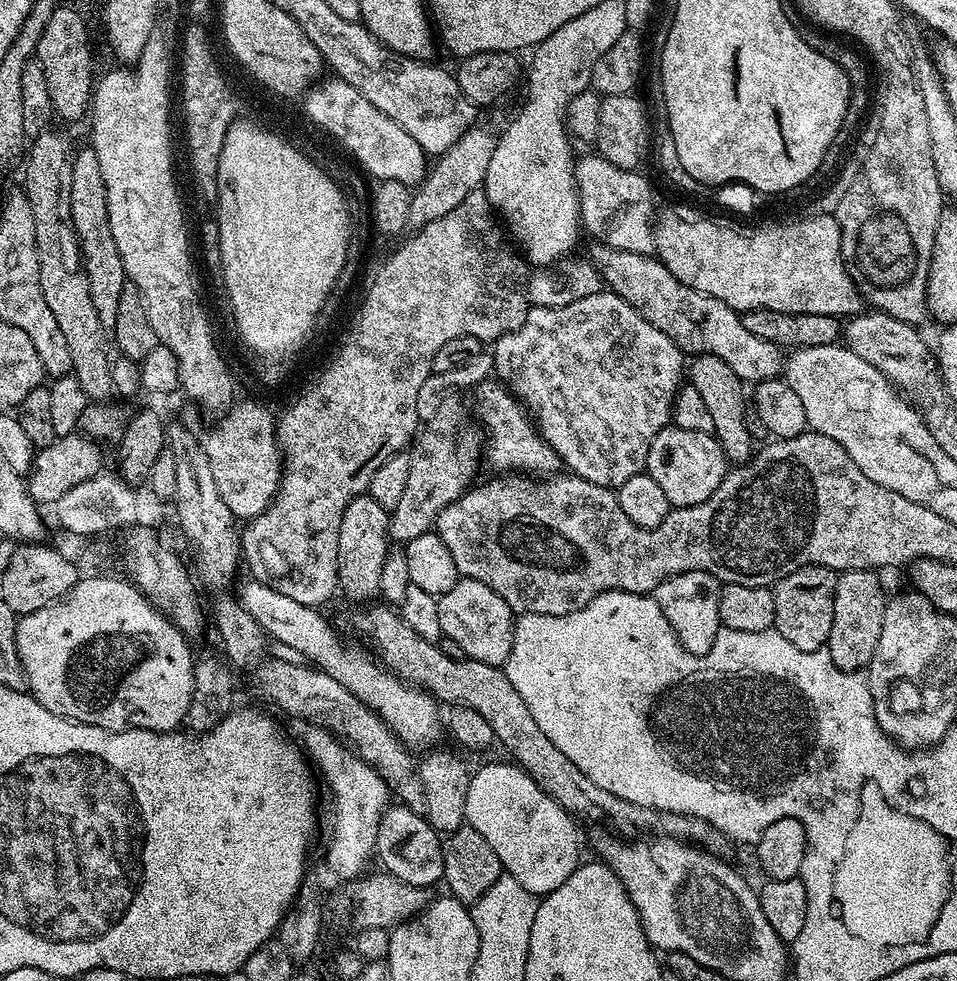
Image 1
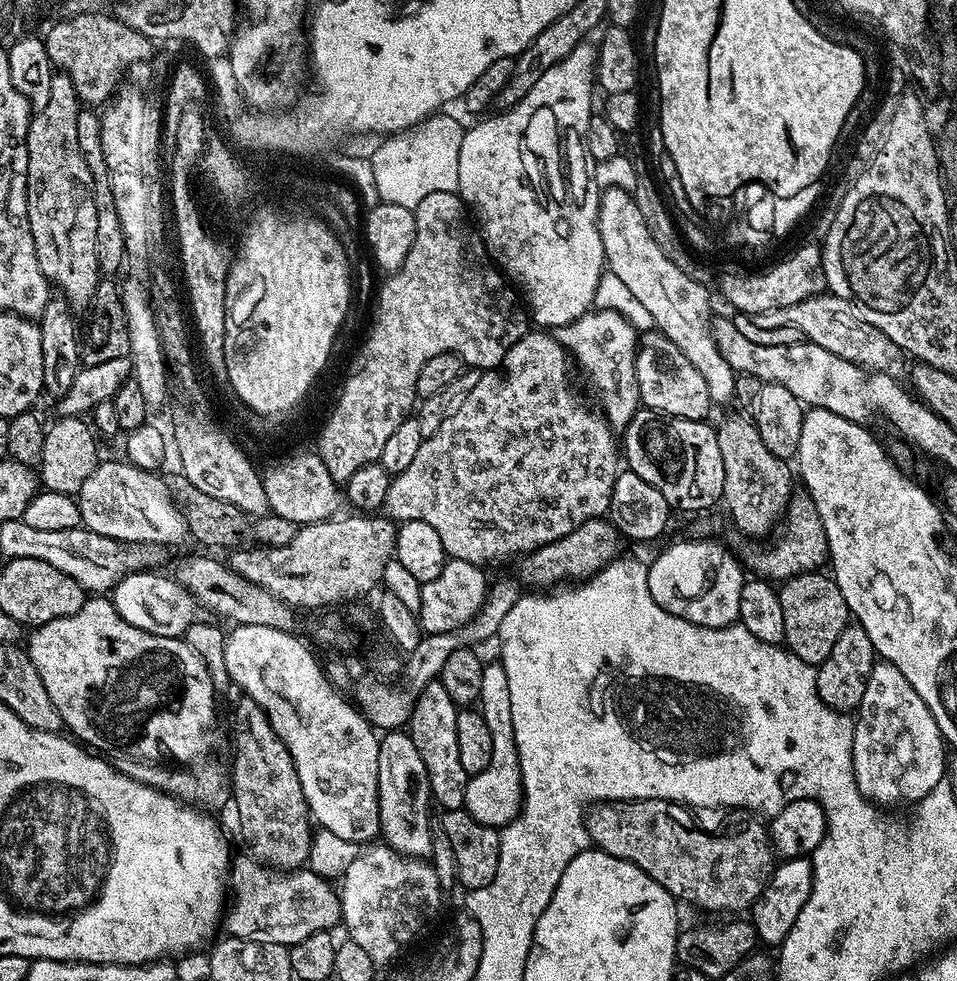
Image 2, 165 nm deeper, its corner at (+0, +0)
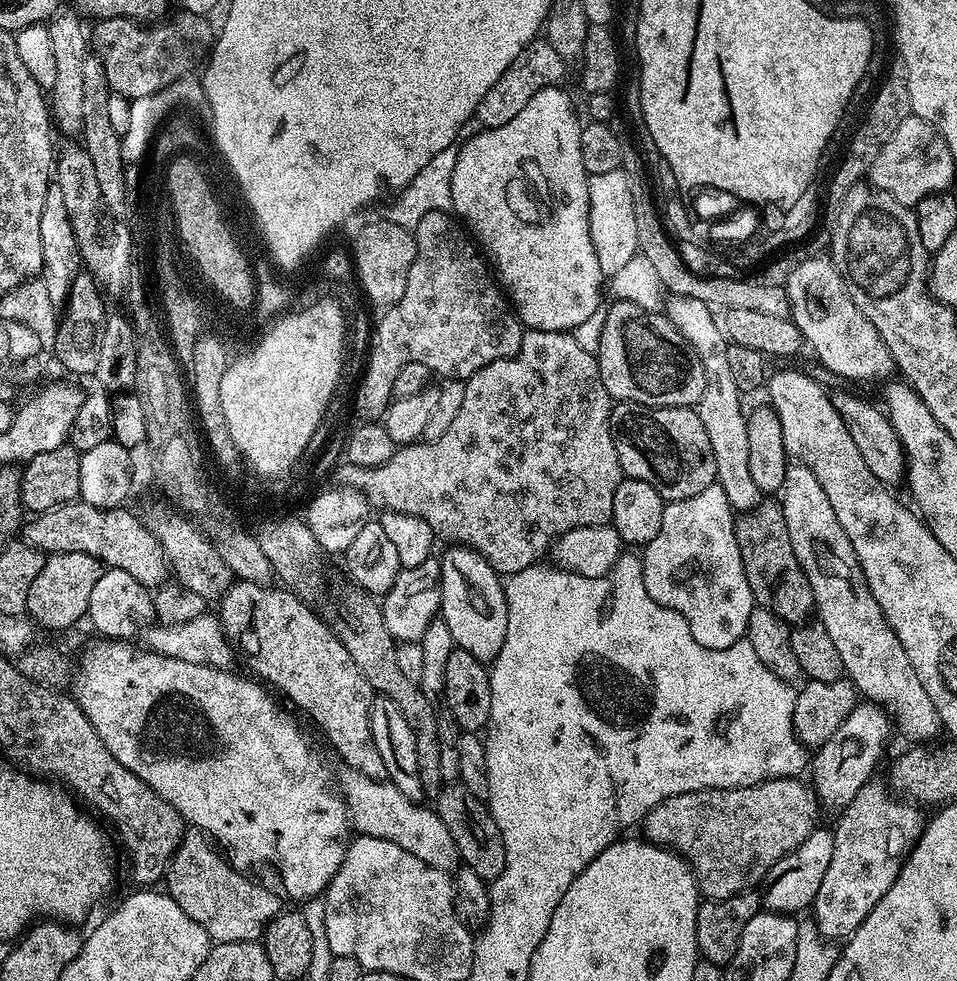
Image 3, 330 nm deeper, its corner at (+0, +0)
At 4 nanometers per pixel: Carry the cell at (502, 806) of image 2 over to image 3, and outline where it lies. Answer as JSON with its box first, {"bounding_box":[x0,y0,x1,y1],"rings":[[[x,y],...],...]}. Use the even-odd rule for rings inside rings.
{"bounding_box":[439,546,508,665],"rings":[[[452,546],[447,549],[449,552],[445,556],[439,557],[440,562],[440,610],[439,615],[446,622],[446,626],[450,626],[450,638],[454,638],[457,648],[466,650],[467,653],[472,654],[475,658],[481,661],[484,665],[491,665],[495,660],[498,650],[502,650],[502,642],[506,642],[506,622],[508,621],[508,603],[504,597],[504,584],[500,573],[493,570],[490,562],[486,562],[486,558],[482,558],[473,548],[465,548],[463,546]]]}

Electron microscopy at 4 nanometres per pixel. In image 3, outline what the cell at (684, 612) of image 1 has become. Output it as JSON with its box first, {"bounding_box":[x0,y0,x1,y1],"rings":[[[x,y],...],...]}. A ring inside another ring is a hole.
{"bounding_box":[642,484,754,650],"rings":[[[720,484],[706,486],[694,498],[665,503],[662,530],[643,549],[642,563],[646,594],[682,614],[698,646],[726,650],[745,639],[754,601],[738,550],[734,513]]]}

